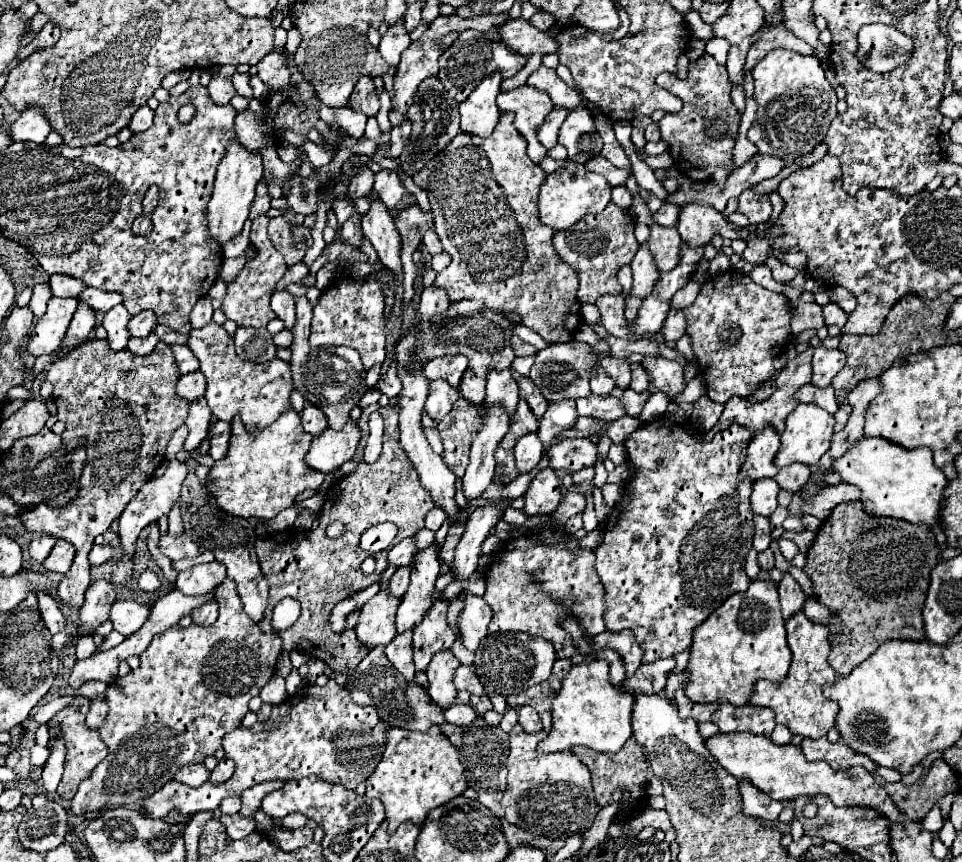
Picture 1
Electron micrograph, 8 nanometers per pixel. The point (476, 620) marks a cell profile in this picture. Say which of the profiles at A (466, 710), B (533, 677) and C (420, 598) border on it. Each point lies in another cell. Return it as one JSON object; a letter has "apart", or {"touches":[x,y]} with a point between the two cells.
{"A":"apart","B":{"touches":[479,643]},"C":"apart"}

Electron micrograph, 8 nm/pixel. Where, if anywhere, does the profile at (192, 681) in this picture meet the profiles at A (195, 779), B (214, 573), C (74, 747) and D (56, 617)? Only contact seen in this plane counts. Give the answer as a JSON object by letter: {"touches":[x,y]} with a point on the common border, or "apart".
{"A":{"touches":[186,766]},"B":{"touches":[219,585]},"C":{"touches":[97,764]},"D":"apart"}

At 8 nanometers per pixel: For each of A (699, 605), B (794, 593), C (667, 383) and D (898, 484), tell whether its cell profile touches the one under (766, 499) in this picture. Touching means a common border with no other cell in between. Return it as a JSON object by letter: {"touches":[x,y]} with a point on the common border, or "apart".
{"A":{"touches":[750,500]},"B":"apart","C":"apart","D":"apart"}

